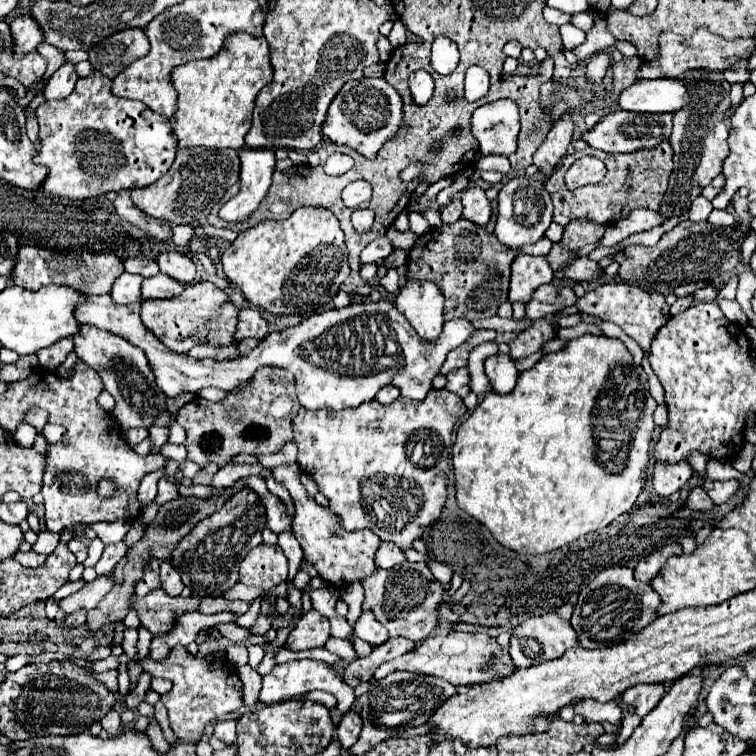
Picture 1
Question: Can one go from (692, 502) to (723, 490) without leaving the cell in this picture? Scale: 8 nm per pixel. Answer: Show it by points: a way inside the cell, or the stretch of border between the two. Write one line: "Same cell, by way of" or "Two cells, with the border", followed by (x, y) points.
Two cells, with the border (702, 486), (702, 488), (705, 488), (705, 491), (707, 491), (707, 493), (711, 496), (711, 499), (713, 499), (713, 501), (716, 504)

